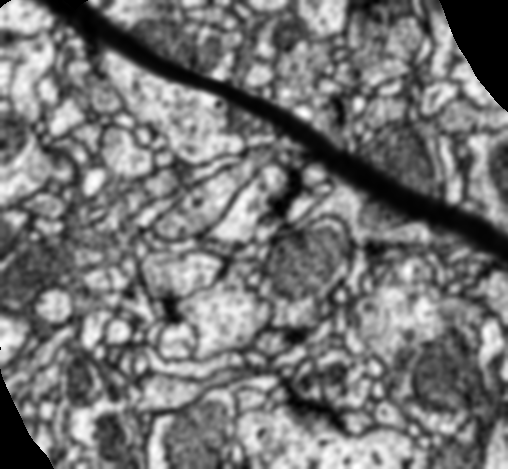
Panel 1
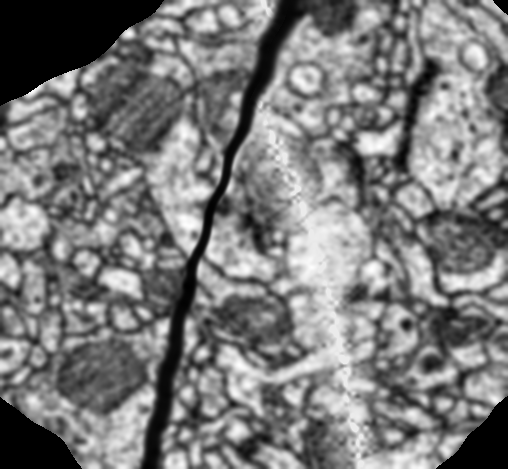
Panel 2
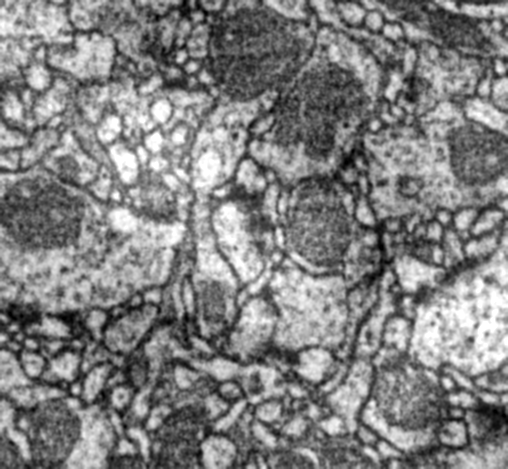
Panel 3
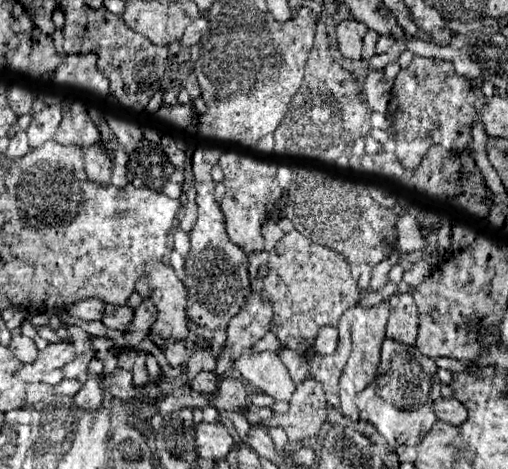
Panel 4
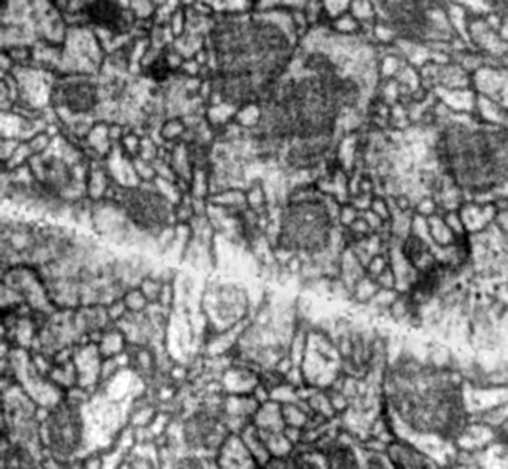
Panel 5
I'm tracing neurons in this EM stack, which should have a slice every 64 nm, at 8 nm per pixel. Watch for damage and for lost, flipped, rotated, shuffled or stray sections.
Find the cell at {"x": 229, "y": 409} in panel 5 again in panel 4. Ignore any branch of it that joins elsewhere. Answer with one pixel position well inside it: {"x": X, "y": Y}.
{"x": 208, "y": 383}

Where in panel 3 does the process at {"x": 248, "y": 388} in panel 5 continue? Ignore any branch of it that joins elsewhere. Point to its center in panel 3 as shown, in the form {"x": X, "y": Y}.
{"x": 232, "y": 391}

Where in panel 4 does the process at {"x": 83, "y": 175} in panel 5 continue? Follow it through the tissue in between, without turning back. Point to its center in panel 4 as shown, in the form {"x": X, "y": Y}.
{"x": 76, "y": 129}

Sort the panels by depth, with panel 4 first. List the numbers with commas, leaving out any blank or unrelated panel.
4, 2, 3, 1, 5

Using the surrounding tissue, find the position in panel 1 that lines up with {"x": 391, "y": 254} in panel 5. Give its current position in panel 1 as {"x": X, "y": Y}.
{"x": 317, "y": 359}

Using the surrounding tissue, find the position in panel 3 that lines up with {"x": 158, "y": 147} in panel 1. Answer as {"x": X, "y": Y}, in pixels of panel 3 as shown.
{"x": 142, "y": 295}

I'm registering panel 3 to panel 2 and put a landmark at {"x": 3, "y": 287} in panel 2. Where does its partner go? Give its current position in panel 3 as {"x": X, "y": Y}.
{"x": 30, "y": 87}

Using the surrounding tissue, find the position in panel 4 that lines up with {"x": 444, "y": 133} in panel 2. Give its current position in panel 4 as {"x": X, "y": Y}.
{"x": 471, "y": 288}

